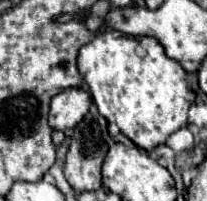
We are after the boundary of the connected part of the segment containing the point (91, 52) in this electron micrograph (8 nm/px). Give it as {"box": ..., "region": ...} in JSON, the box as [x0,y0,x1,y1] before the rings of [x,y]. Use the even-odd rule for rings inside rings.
{"box":[77,31,189,151],"region":[[[105,31],[97,35],[93,41],[83,45],[77,55],[77,67],[83,75],[85,83],[89,85],[89,93],[99,109],[99,113],[107,119],[117,123],[123,135],[127,135],[137,147],[151,151],[157,145],[163,145],[165,139],[181,129],[187,127],[187,109],[189,109],[189,85],[185,69],[165,55],[163,45],[153,37],[137,37],[137,41],[121,31]]]}

